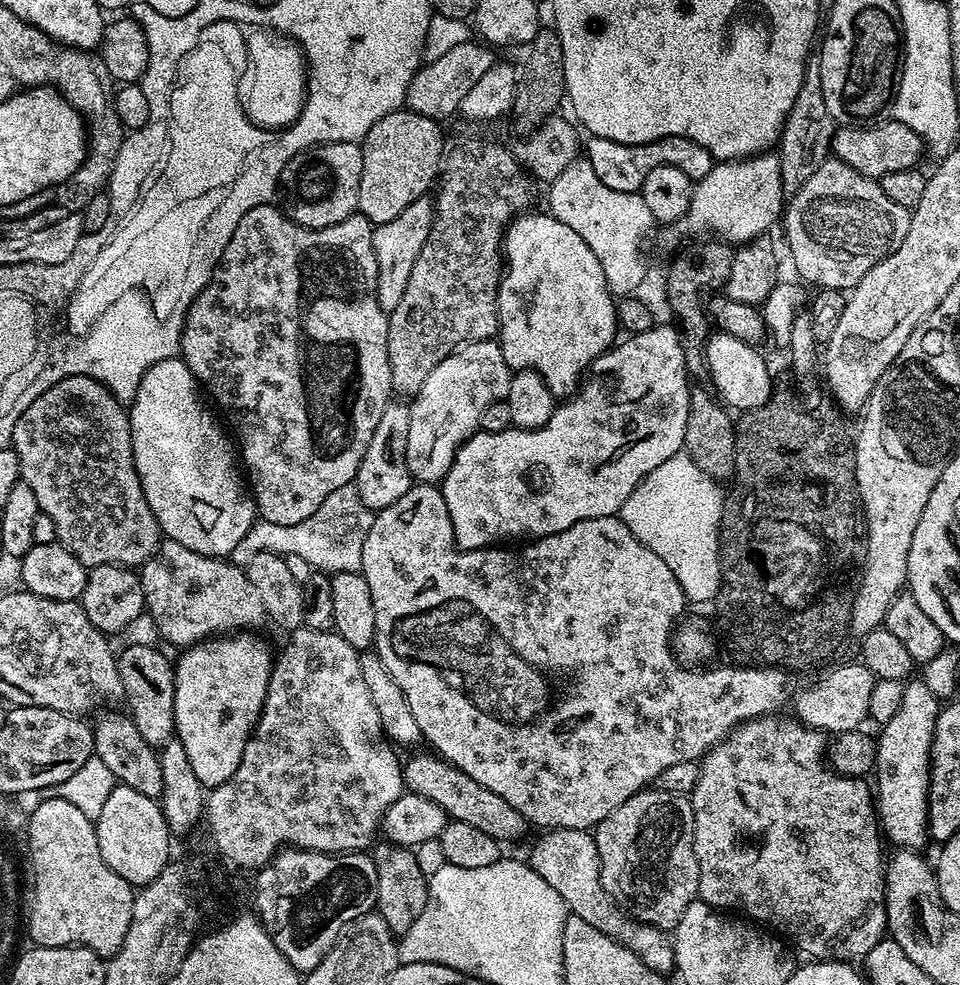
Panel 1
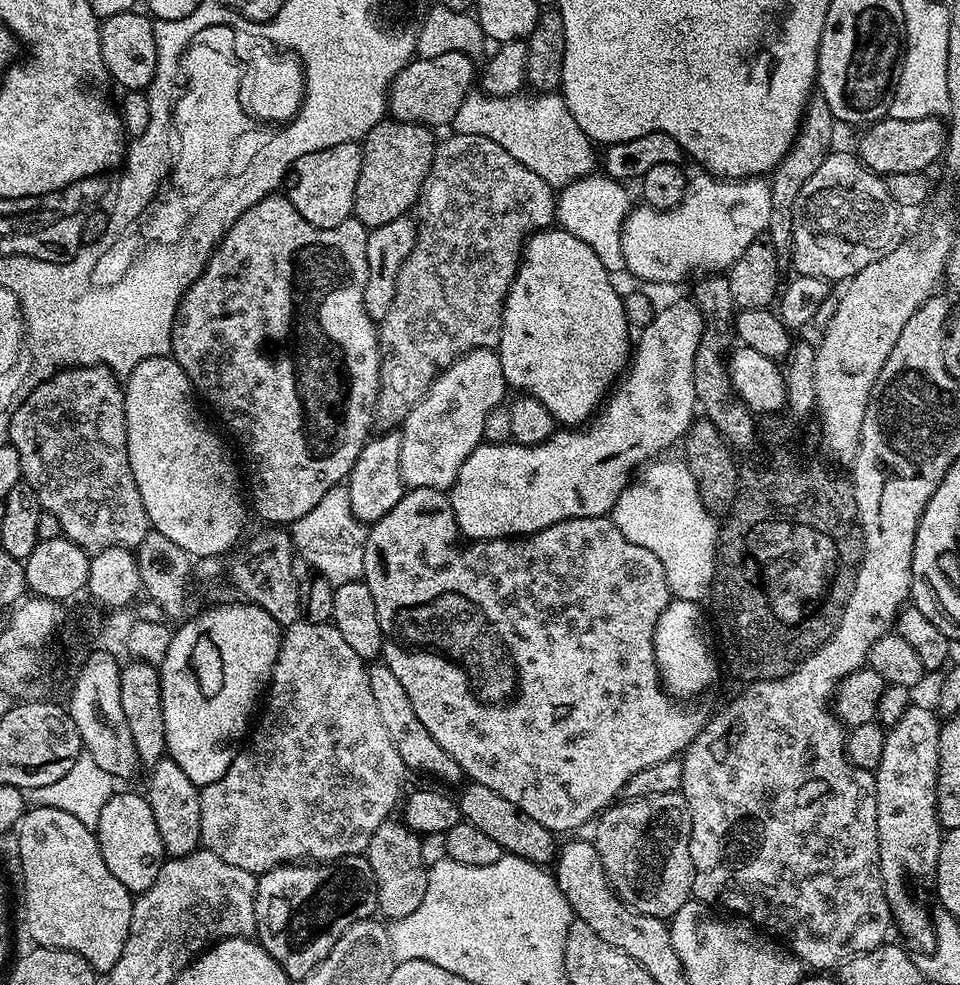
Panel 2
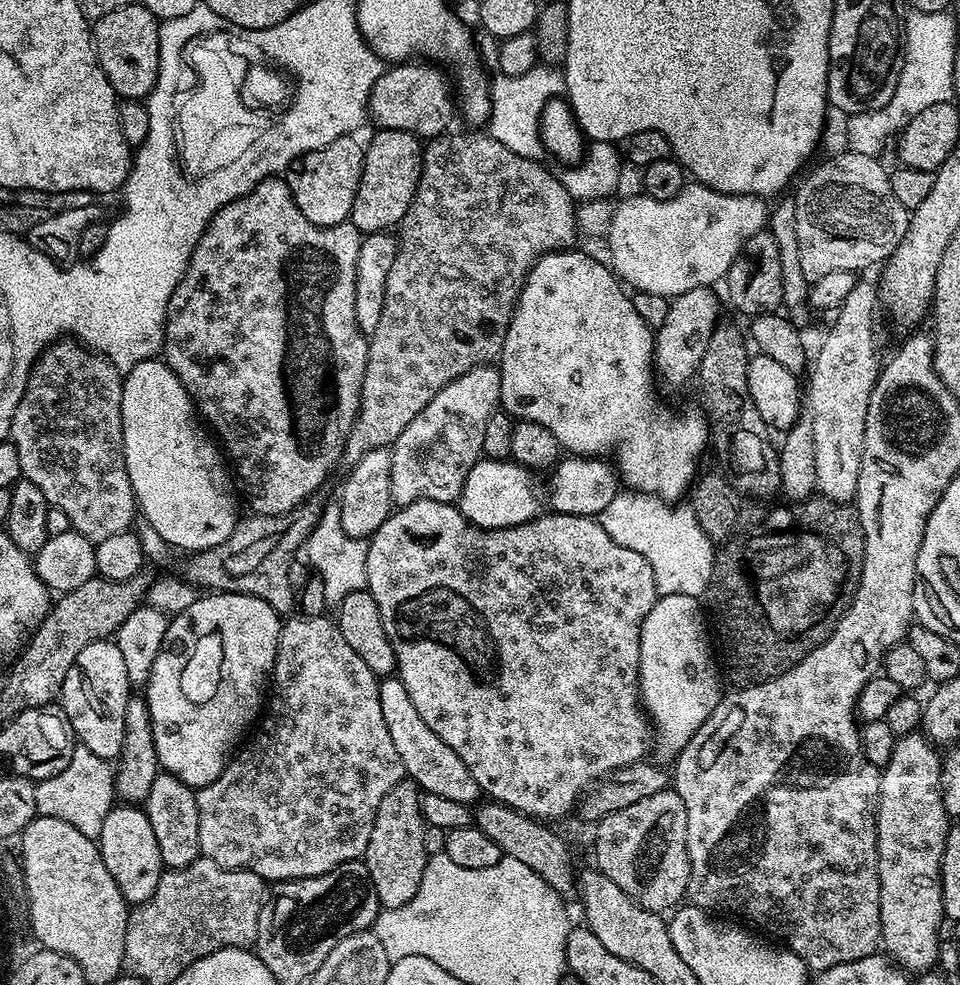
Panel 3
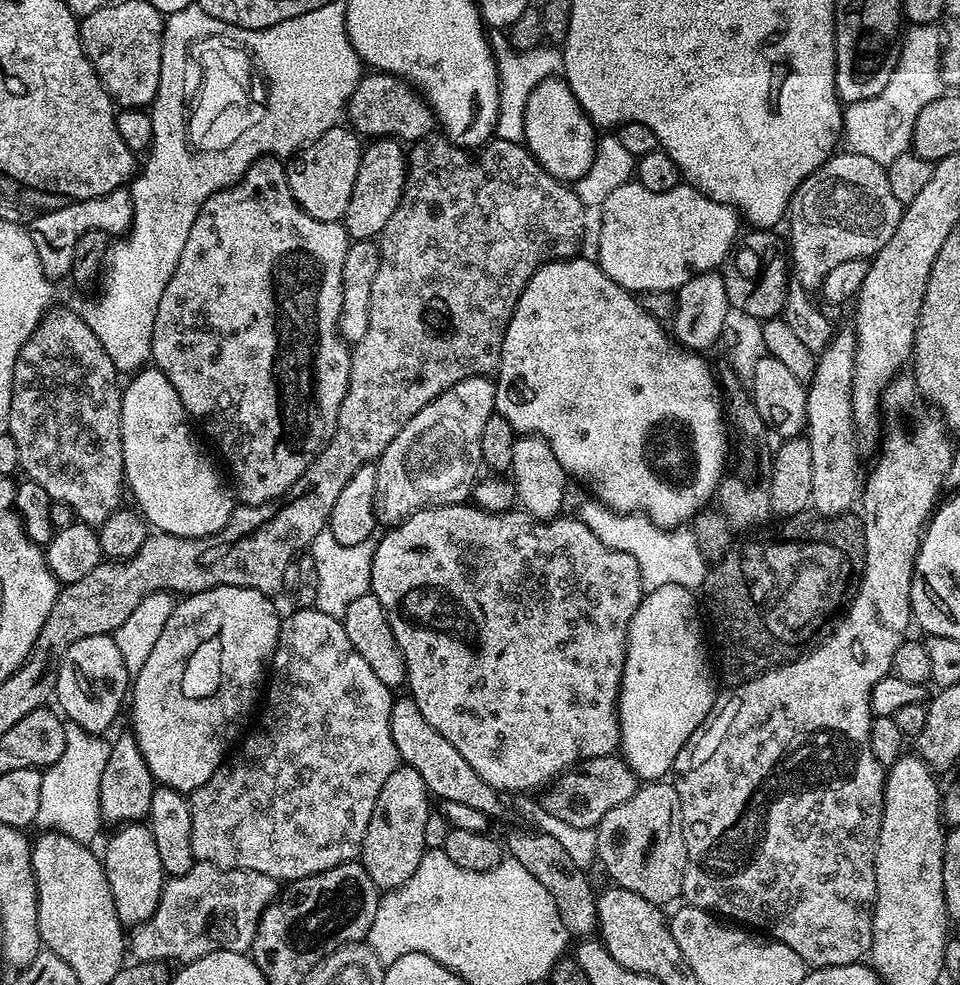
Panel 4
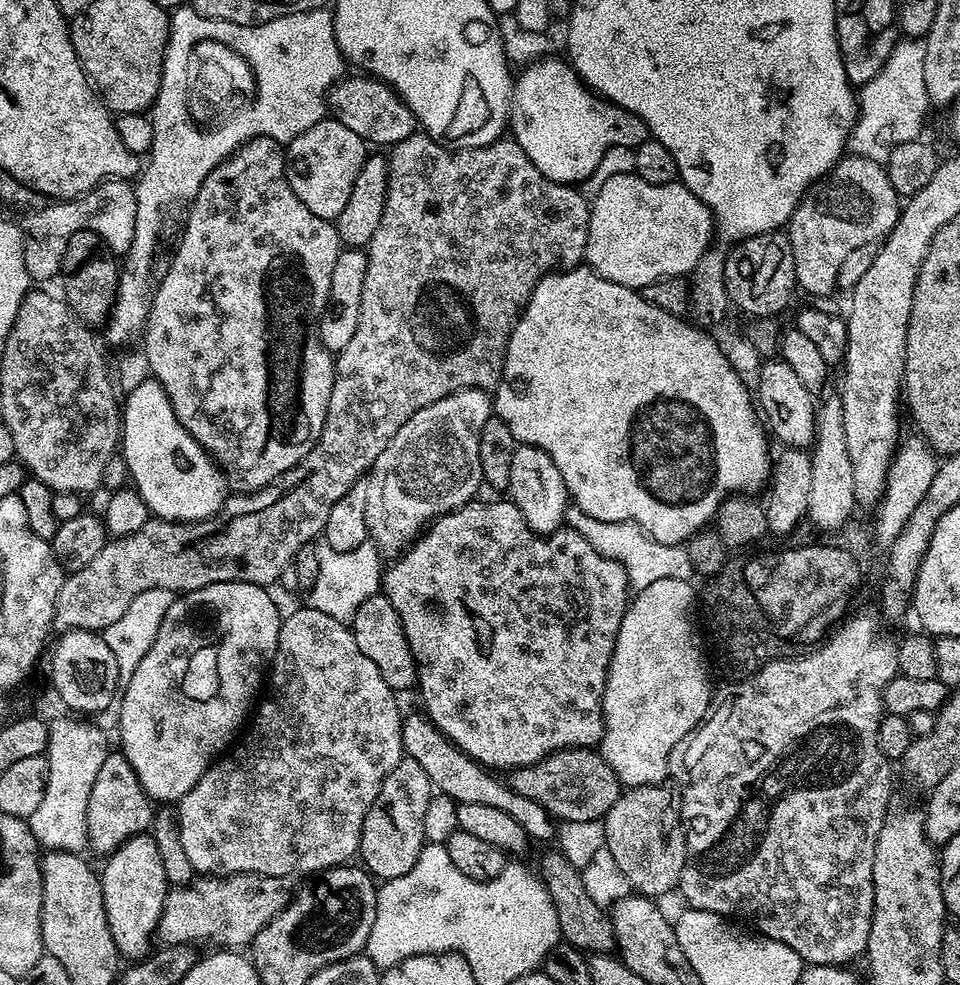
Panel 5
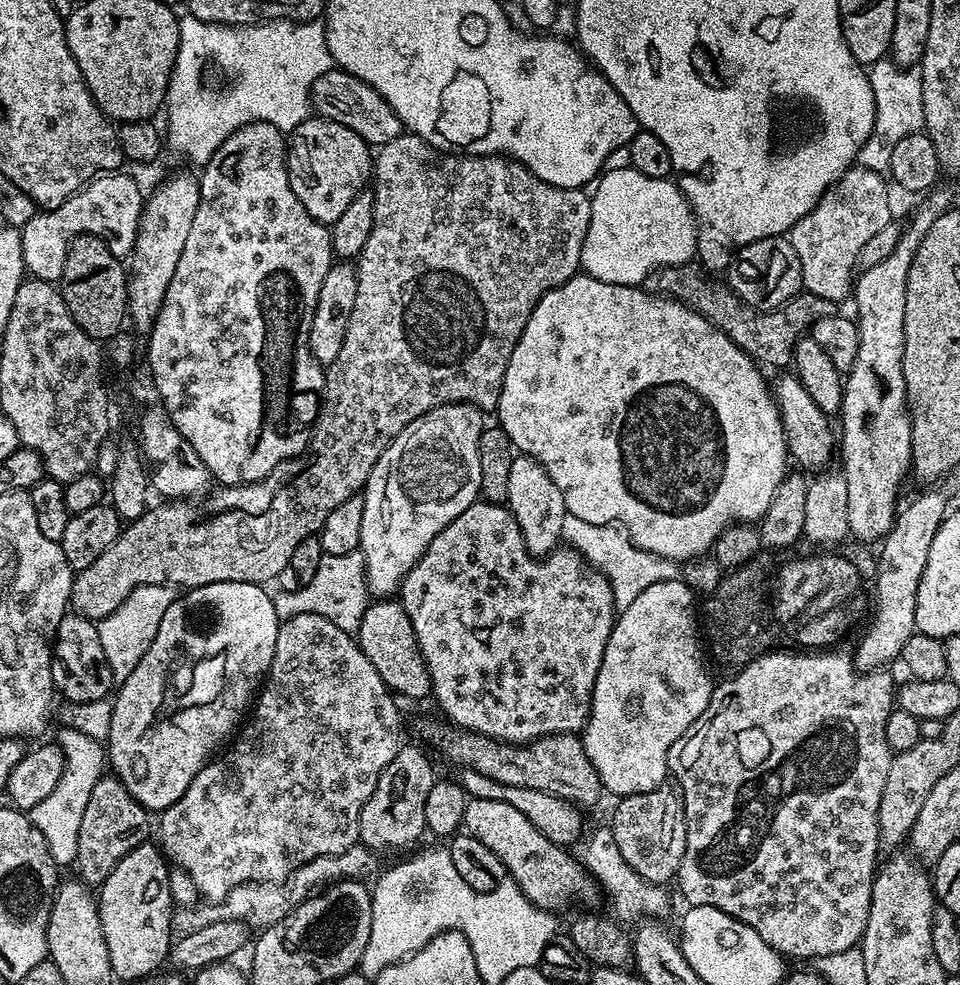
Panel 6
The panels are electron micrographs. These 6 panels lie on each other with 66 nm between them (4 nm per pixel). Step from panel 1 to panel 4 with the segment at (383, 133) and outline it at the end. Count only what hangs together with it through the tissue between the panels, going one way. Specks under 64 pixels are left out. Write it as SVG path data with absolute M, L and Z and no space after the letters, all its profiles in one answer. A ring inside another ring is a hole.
M376 138L363 145L358 162L358 178L350 190L350 202L344 211L343 225L352 240L376 240L398 208L408 180L408 153L395 138Z

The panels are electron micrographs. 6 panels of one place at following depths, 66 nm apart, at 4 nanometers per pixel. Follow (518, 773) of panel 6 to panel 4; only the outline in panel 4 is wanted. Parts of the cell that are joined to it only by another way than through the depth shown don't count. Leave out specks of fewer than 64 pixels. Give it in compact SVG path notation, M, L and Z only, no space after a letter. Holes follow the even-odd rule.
M619 755L595 756L585 760L582 767L577 766L563 776L557 776L554 786L543 793L542 805L550 814L570 822L571 826L595 829L614 806L622 806L622 802L634 798L637 787L636 772Z

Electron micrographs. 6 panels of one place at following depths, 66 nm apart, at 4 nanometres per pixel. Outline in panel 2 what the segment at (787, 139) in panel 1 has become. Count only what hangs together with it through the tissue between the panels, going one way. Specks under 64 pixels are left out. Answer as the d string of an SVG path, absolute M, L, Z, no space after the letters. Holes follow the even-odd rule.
M819 94L813 95L804 108L804 118L800 122L796 141L771 173L770 219L767 222L766 239L774 247L775 257L778 258L778 266L781 270L791 267L794 202L802 186L805 185L806 178L810 178L818 170L818 166L822 166L828 153L833 151L832 124L834 125L834 117L830 106L826 106L826 98Z

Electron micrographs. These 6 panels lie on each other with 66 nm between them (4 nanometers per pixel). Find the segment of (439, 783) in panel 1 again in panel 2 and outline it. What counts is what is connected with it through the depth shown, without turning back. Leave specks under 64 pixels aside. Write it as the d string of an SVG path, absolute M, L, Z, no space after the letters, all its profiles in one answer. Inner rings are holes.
M468 782L460 790L458 803L463 823L478 826L478 830L494 838L494 842L498 842L498 846L502 846L507 855L533 860L541 866L551 865L555 861L558 840L554 833L542 826L542 822L530 818L530 814L522 814L514 802L506 802L502 794L494 794L494 790L489 790L487 786Z

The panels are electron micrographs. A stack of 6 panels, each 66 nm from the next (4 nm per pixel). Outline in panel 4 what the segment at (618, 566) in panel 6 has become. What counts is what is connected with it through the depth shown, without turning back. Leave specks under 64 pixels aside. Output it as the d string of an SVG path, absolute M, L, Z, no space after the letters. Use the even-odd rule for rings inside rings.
M592 498L581 506L578 519L590 526L590 530L594 530L594 534L598 534L598 538L606 542L606 546L622 550L636 559L645 589L651 590L674 583L692 590L696 581L700 581L700 577L710 566L695 541L694 533L687 527L660 528L650 517L639 511L619 513Z

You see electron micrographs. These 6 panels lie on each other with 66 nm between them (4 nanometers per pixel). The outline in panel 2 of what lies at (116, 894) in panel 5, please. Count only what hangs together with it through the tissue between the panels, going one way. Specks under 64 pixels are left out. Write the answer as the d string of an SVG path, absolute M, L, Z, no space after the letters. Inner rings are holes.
M117 791L108 799L106 806L102 806L102 818L98 818L95 829L96 841L102 850L102 858L106 858L106 867L126 890L133 894L145 892L158 878L158 870L162 870L166 853L162 846L162 837L158 835L158 822L154 822L154 814L150 811L147 795L136 792Z

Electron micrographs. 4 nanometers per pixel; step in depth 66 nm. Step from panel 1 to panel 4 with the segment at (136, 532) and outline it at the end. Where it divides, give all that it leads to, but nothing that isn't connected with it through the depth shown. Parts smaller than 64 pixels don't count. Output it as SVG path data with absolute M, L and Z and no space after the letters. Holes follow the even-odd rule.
M64 308L58 309L57 312L55 310L45 312L44 317L40 319L40 324L32 331L30 338L24 343L14 362L14 382L12 383L7 433L14 438L14 446L18 446L20 468L27 479L38 482L38 486L42 486L42 490L46 490L46 494L50 494L52 501L66 502L66 506L70 506L70 510L74 510L77 521L81 524L93 526L104 524L106 518L110 518L110 514L114 514L121 507L120 495L125 495L126 492L124 455L122 454L122 402L120 401L122 384L116 379L118 379L118 373L114 362L110 362L110 354L106 354L102 342L98 342L98 338L94 334L94 330L90 330L90 326L86 326L83 315L76 313L75 316L74 313L67 312Z

